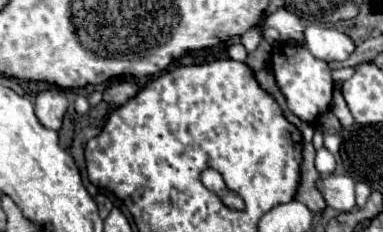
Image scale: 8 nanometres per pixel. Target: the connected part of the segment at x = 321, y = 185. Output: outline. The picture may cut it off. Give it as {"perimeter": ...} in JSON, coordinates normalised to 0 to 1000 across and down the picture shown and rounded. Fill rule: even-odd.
{"perimeter":[[[883,750],[841,759],[825,776],[825,810],[846,845],[851,879],[888,914],[909,914],[930,888],[927,793],[930,780],[914,759],[883,759]]]}

